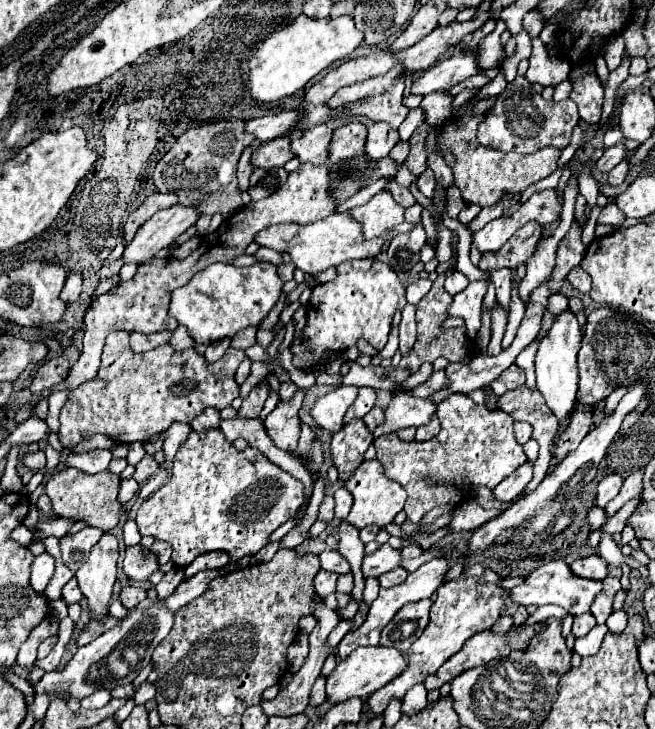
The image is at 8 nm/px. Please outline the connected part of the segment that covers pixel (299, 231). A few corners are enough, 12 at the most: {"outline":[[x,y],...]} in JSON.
{"outline":[[350,213],[262,229],[260,247],[288,253],[304,273],[376,257]]}

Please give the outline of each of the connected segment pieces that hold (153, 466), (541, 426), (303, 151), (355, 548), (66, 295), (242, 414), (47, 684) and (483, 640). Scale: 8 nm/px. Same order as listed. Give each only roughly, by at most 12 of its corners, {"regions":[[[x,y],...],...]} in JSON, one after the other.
{"regions":[[[152,455],[136,465],[134,479],[142,485],[156,471],[158,463]],[[526,385],[500,395],[498,409],[514,421],[530,423],[540,445],[534,477],[526,491],[544,479],[558,419],[540,391]],[[322,123],[292,139],[302,163],[328,161],[332,127]],[[342,521],[338,529],[340,551],[354,575],[352,595],[362,601],[364,575],[360,563],[364,543],[358,529]],[[70,273],[60,299],[66,303],[78,299],[82,277]],[[268,381],[244,399],[240,419],[258,419],[268,397]],[[160,601],[80,647],[36,693],[84,699],[132,683],[170,633]],[[546,621],[526,623],[518,635],[472,635],[434,675],[426,691],[440,689],[466,669],[524,651]]]}

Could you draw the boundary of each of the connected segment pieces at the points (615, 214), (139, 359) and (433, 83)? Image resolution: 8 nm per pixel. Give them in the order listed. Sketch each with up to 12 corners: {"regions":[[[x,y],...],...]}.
{"regions":[[[608,203],[600,217],[600,225],[618,225],[626,217]],[[110,333],[58,431],[146,443],[240,395],[244,351],[216,363]],[[460,51],[426,69],[410,87],[414,95],[450,89],[484,73],[480,71],[476,51]]]}

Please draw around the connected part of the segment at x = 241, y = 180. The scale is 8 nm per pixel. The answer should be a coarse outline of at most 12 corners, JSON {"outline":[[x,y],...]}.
{"outline":[[254,147],[244,149],[238,161],[238,187],[248,191]]}

